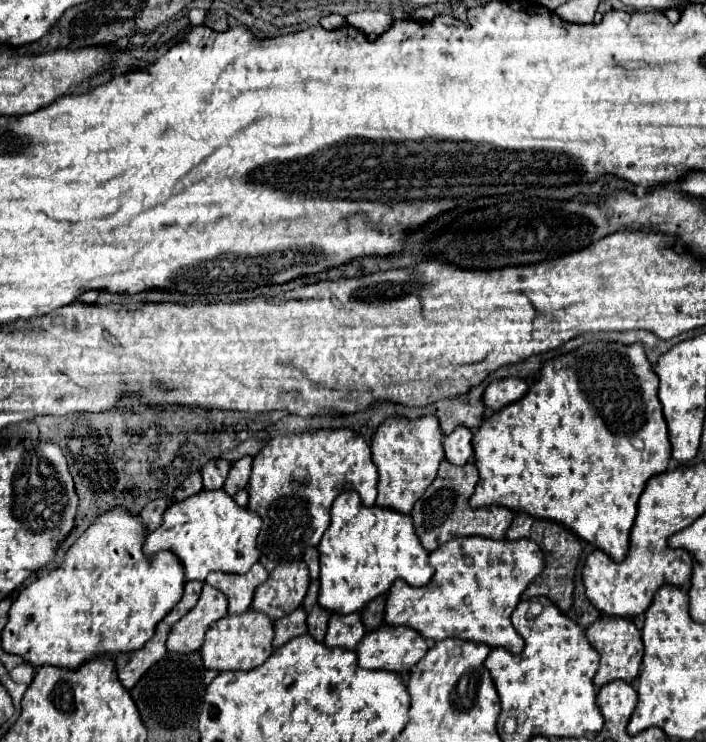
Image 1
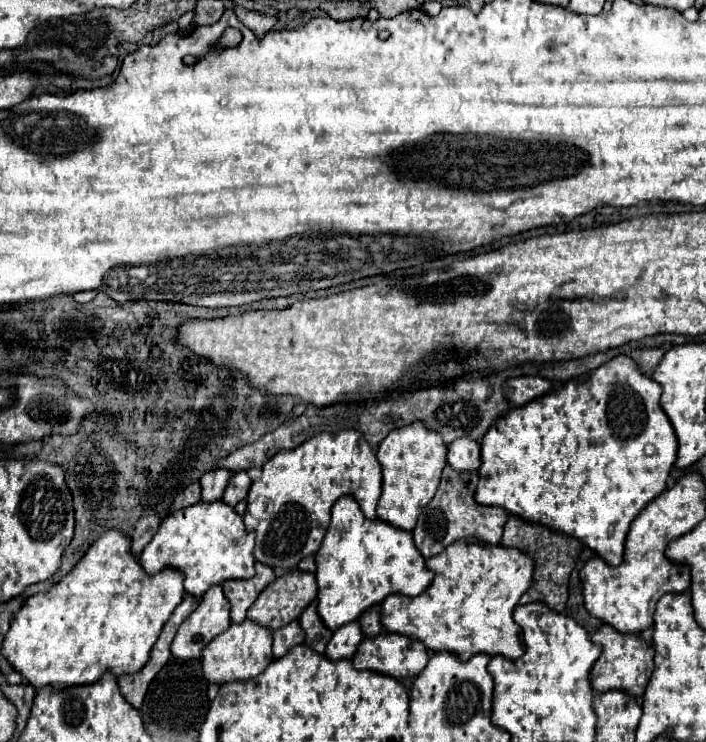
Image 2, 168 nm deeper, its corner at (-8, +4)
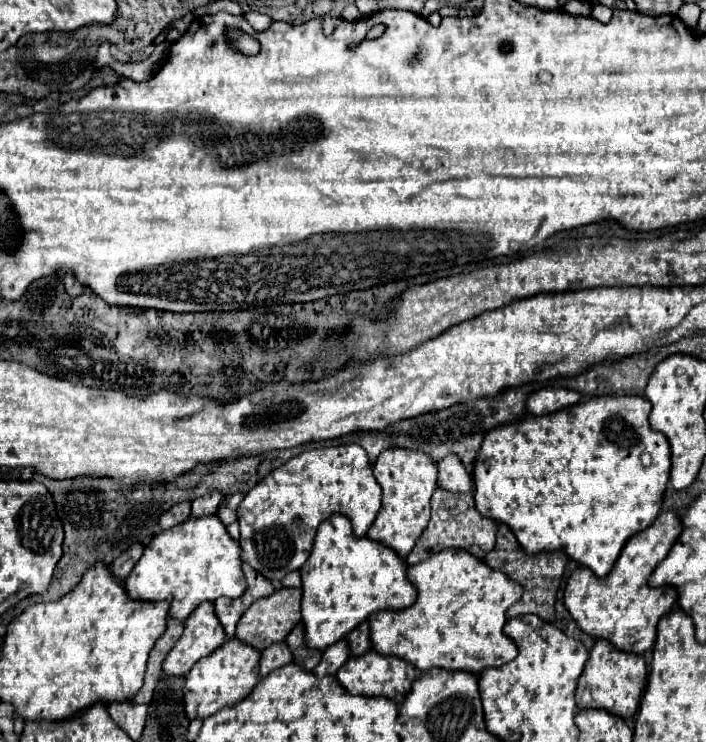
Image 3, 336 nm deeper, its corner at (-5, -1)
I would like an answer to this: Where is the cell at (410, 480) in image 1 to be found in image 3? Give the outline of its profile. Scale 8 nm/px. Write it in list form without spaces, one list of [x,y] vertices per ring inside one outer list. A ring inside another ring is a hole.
[[[401,448],[385,450],[385,454],[379,454],[373,464],[373,472],[383,490],[383,502],[367,536],[393,548],[405,560],[429,522],[429,500],[437,488],[437,464],[433,458],[429,458],[429,454]]]

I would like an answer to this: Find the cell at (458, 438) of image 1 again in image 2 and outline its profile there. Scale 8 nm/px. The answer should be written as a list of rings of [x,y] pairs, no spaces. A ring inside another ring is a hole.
[[[460,437],[448,445],[448,465],[456,471],[480,469],[480,445],[470,437]]]

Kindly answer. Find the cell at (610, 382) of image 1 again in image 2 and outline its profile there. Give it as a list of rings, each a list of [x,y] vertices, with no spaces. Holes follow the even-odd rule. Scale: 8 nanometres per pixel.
[[[618,355],[618,357],[610,359],[608,363],[604,363],[602,367],[594,369],[592,373],[568,381],[568,383],[556,387],[554,391],[546,393],[544,397],[530,401],[524,407],[512,409],[508,415],[500,417],[500,421],[496,421],[496,425],[492,425],[492,429],[488,429],[488,433],[482,439],[482,465],[478,469],[480,481],[478,481],[478,489],[474,495],[476,501],[480,505],[502,507],[502,509],[506,509],[506,511],[510,511],[522,519],[528,519],[532,523],[540,523],[552,531],[566,533],[568,537],[574,537],[574,539],[582,541],[586,547],[590,547],[608,565],[612,565],[612,567],[620,565],[624,559],[624,541],[626,541],[626,533],[630,529],[630,523],[636,519],[636,515],[652,499],[656,499],[666,489],[670,469],[676,461],[676,435],[672,433],[672,425],[660,409],[660,393],[662,393],[660,385],[656,385],[656,381],[652,381],[652,377],[644,375],[638,369],[638,365],[634,361],[630,361],[630,357]]]

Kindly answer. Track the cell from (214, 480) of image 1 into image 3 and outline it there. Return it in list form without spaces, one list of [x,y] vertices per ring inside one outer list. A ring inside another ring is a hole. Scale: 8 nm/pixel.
[[[215,490],[213,494],[205,494],[201,498],[195,498],[191,502],[191,516],[207,516],[207,514],[215,514],[219,508],[219,502],[223,500],[223,494],[219,490]]]

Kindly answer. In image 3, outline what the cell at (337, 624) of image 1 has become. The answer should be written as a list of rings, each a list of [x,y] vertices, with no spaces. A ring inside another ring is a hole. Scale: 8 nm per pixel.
[[[345,640],[341,642],[335,642],[333,646],[325,648],[323,650],[323,658],[319,662],[319,666],[315,668],[315,674],[317,676],[325,676],[325,674],[335,674],[343,664],[345,660],[349,658],[349,644]]]

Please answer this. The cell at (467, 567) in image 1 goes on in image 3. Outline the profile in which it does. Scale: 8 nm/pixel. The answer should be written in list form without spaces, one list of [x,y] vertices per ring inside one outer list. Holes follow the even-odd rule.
[[[443,550],[425,562],[409,566],[407,574],[413,586],[419,590],[419,596],[415,604],[405,610],[379,610],[369,616],[373,650],[385,656],[403,658],[421,672],[445,668],[479,674],[489,666],[503,666],[517,656],[517,644],[503,634],[503,626],[507,622],[507,608],[521,598],[521,586],[517,586],[517,582],[509,582],[501,570],[489,570],[483,560],[473,558],[473,554],[467,554],[467,550]]]

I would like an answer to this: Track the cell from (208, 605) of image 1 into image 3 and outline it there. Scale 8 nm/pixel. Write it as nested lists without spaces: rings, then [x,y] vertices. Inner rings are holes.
[[[201,602],[201,606],[189,614],[183,636],[163,660],[165,674],[187,674],[199,658],[211,654],[225,640],[225,630],[221,630],[221,622],[217,622],[217,614],[213,614],[213,602]]]

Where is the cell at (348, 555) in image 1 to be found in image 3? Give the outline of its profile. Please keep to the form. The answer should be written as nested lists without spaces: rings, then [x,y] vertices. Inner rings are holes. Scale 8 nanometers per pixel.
[[[343,514],[321,522],[311,556],[301,568],[301,616],[309,648],[325,650],[345,638],[357,624],[377,610],[403,610],[417,598],[417,588],[407,578],[407,562],[397,552],[367,536],[357,538]]]

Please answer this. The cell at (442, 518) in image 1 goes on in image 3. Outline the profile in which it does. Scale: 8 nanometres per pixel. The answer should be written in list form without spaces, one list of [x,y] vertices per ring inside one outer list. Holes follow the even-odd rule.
[[[437,488],[433,498],[431,498],[431,520],[429,520],[427,528],[423,530],[423,534],[419,536],[419,540],[415,542],[415,548],[407,556],[407,564],[409,566],[419,564],[425,558],[429,558],[429,556],[433,556],[445,548],[465,548],[473,556],[483,560],[485,554],[489,550],[493,550],[493,546],[495,546],[495,534],[497,534],[497,522],[481,516],[475,510],[471,492],[449,494],[447,490]]]

